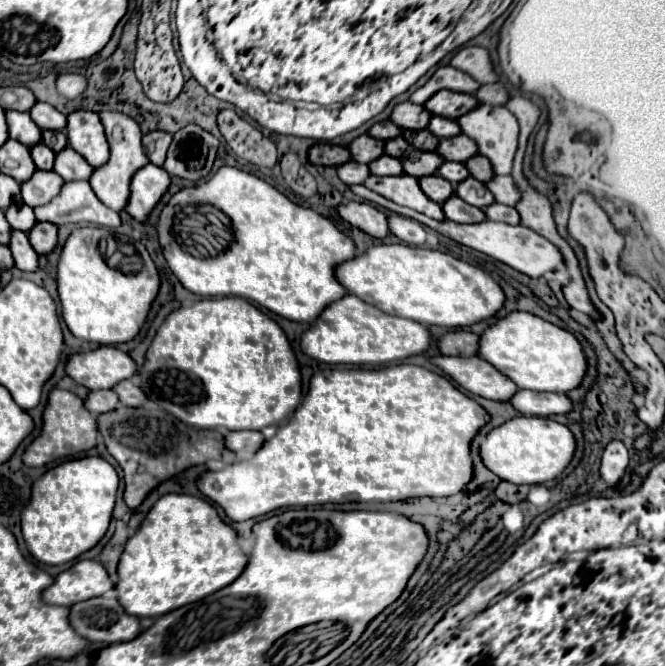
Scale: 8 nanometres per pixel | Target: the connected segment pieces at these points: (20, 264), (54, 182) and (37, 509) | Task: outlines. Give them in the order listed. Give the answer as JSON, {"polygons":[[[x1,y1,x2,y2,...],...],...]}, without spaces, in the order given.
{"polygons":[[[12,229,10,233,10,243,8,243,10,251,12,251,12,257,14,257,14,265,22,271,34,271,38,267,38,255,36,251,32,249,30,241,28,241,28,235,18,231,18,229]],[[36,169,28,181,20,183,20,193,26,205,38,207,42,203,48,203,54,195,58,195,62,183,64,179,58,173]],[[82,457,82,459,72,459,64,461,50,471,46,471,34,485,32,485,32,497,26,509,22,511,22,535,26,541,28,551,32,557,40,563,46,565,62,565,84,551,92,549,106,533,116,501,116,491,118,491,118,473,116,469,104,461,102,457]]]}

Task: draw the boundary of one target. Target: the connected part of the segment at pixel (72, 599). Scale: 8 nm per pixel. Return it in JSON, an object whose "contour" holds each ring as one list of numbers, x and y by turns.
{"contour":[[82,559,72,565,68,571,62,571,54,577,54,583,44,589,42,599,50,605,74,605,98,595,104,595,112,589,112,581,106,575,106,569,92,559]]}

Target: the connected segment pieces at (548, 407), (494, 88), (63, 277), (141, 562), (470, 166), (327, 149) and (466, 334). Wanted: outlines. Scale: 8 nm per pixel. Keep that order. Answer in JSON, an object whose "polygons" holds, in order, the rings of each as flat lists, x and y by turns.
{"polygons":[[[518,389,508,405,512,405,522,415,536,415,536,417,550,417,550,415,564,415,572,409,572,401,568,395,560,393,538,393,528,389]],[[494,83,494,85,482,85,474,97,478,99,478,103,486,103,486,105,504,105,508,99,508,91,504,89,504,85]],[[76,227,62,247,56,265,62,319,78,339,98,345,126,343,138,335,150,303,158,293,160,277,148,251,138,251,138,271,130,271,130,275,106,267,102,255,98,255,98,239,106,239,106,231,100,227]],[[168,493,154,503,154,507,144,517,140,529,136,531,136,535,128,539,122,551,122,559,118,563,118,583,116,583,118,601,134,617,160,617,168,611,204,599,220,591,222,587,230,585,240,577,246,563,248,557,236,543,236,531,220,519,216,509,208,501,194,495]],[[474,155,474,157,470,157,466,163,466,169,470,171,470,175,474,177,474,179,478,179,478,181,482,181,482,183,486,183,494,173,492,173,492,165,490,165,490,161,486,159,486,157,482,157,482,155]],[[316,143,308,151,308,161,312,165,342,165,350,161,350,153,346,147,340,145,330,145,330,143]],[[448,331,438,339,438,349,442,355,472,357,478,349,478,335,470,331]]]}

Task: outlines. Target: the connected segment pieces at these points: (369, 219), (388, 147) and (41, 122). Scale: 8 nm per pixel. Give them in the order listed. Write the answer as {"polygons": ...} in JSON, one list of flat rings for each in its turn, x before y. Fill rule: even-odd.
{"polygons":[[[350,201,348,205,338,205,338,213,344,221,348,221,350,225,362,229,364,233,368,233,376,239,384,239,390,235,386,215,368,203]],[[402,137,388,139,386,145,384,145,384,153,390,155,390,157,402,157,408,149,410,149,410,147,408,147,408,143,406,143]],[[36,103,30,109,30,117,32,121,40,127,40,129,54,129,54,131,62,131,66,127,66,115,62,115,60,111,56,111,52,105,48,103]]]}

